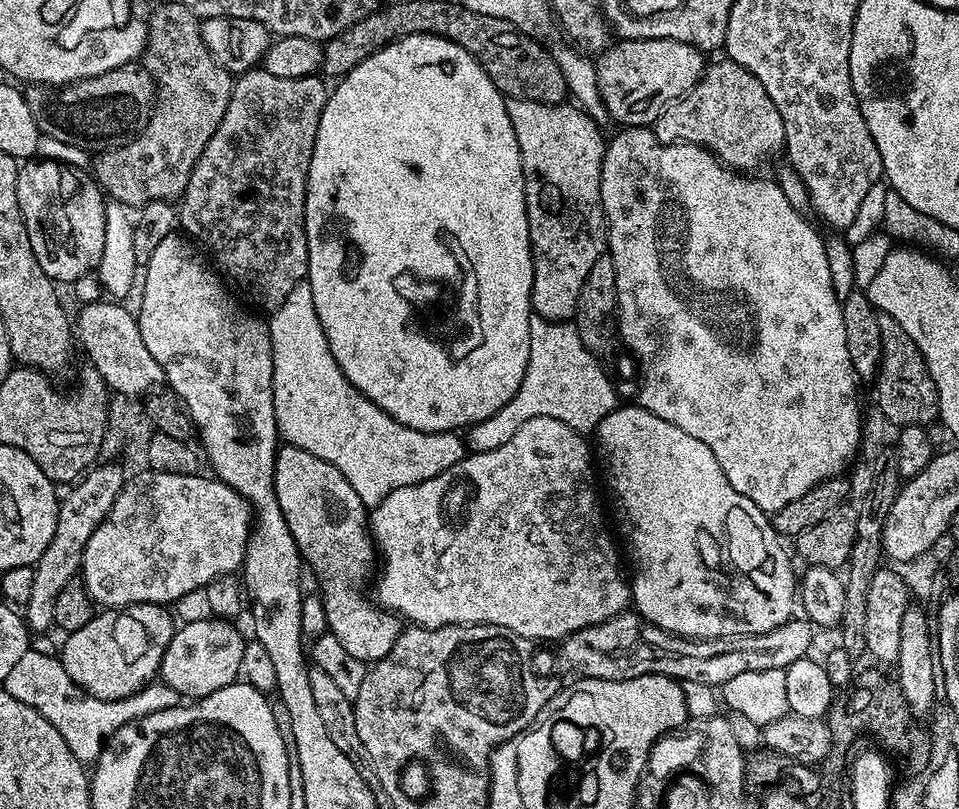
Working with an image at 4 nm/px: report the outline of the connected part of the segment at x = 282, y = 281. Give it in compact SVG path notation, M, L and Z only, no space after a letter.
M263 66L239 73L232 85L226 114L222 114L214 138L206 142L206 150L202 150L178 204L179 227L184 227L183 231L201 249L209 248L211 259L221 269L228 268L227 279L232 279L258 307L267 310L280 308L290 290L305 283L308 274L304 215L314 138L318 138L318 122L330 91L329 85L323 82L319 75L277 78Z

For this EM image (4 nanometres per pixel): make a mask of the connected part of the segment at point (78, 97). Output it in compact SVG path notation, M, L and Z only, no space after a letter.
M133 62L106 74L57 88L28 86L23 93L26 106L30 106L30 114L34 114L34 122L43 135L58 138L58 142L70 142L70 146L83 148L89 154L99 154L110 148L121 148L139 136L148 125L156 86L152 75L139 63Z

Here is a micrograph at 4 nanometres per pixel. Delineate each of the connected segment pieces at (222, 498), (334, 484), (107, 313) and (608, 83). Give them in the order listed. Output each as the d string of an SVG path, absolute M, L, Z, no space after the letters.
M151 470L136 473L137 476L125 479L114 506L110 506L110 514L90 534L82 554L79 575L93 605L104 610L128 608L132 604L172 606L178 598L207 588L219 576L241 571L248 533L254 523L253 510L242 494L208 474L183 476Z
M293 444L277 447L274 494L278 494L278 506L286 518L286 526L290 526L301 561L320 583L327 631L332 632L354 658L365 662L386 658L394 642L398 642L402 620L395 612L364 597L364 583L372 567L374 572L378 564L369 505L358 498L358 490L346 482L342 470L330 466L330 462L322 458L314 458L314 454L306 454L306 450Z
M99 302L83 305L74 316L74 336L88 355L87 363L102 374L113 393L143 398L165 383L164 371L154 362L154 354L142 342L140 321L120 302Z
M650 38L649 40L617 39L609 43L595 61L598 74L598 94L602 94L602 102L606 106L609 117L617 120L617 125L629 128L642 128L656 123L662 110L670 102L674 102L682 94L686 94L698 83L706 67L705 53L699 52L686 42L674 42L666 38Z

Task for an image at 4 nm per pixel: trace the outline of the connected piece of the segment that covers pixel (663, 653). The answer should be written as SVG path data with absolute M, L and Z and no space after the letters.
M625 610L619 616L611 616L606 622L586 626L574 634L565 636L559 641L560 656L568 668L573 668L580 678L590 680L629 680L643 676L669 676L671 680L686 682L706 682L713 686L721 686L729 682L737 674L762 670L785 670L798 659L807 657L812 651L812 632L814 625L807 618L793 618L782 626L774 626L774 630L766 630L766 634L726 634L712 636L709 640L691 640L689 636L676 636L672 632L662 630L658 626L641 622L635 611Z

